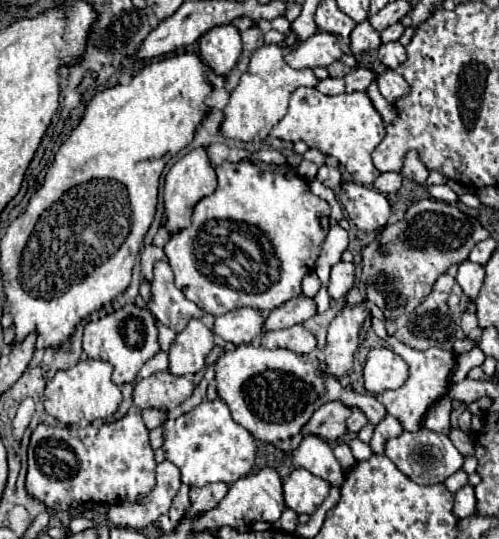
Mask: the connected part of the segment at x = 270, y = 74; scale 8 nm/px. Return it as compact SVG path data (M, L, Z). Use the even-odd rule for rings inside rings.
M266 44L260 46L248 64L248 70L242 74L238 86L230 94L230 102L226 104L224 112L226 118L220 126L220 132L226 138L242 140L242 142L262 142L270 128L282 120L282 116L288 110L290 96L300 86L316 86L318 78L310 68L294 70L290 68L284 58L292 52L292 46L278 46L278 44Z

